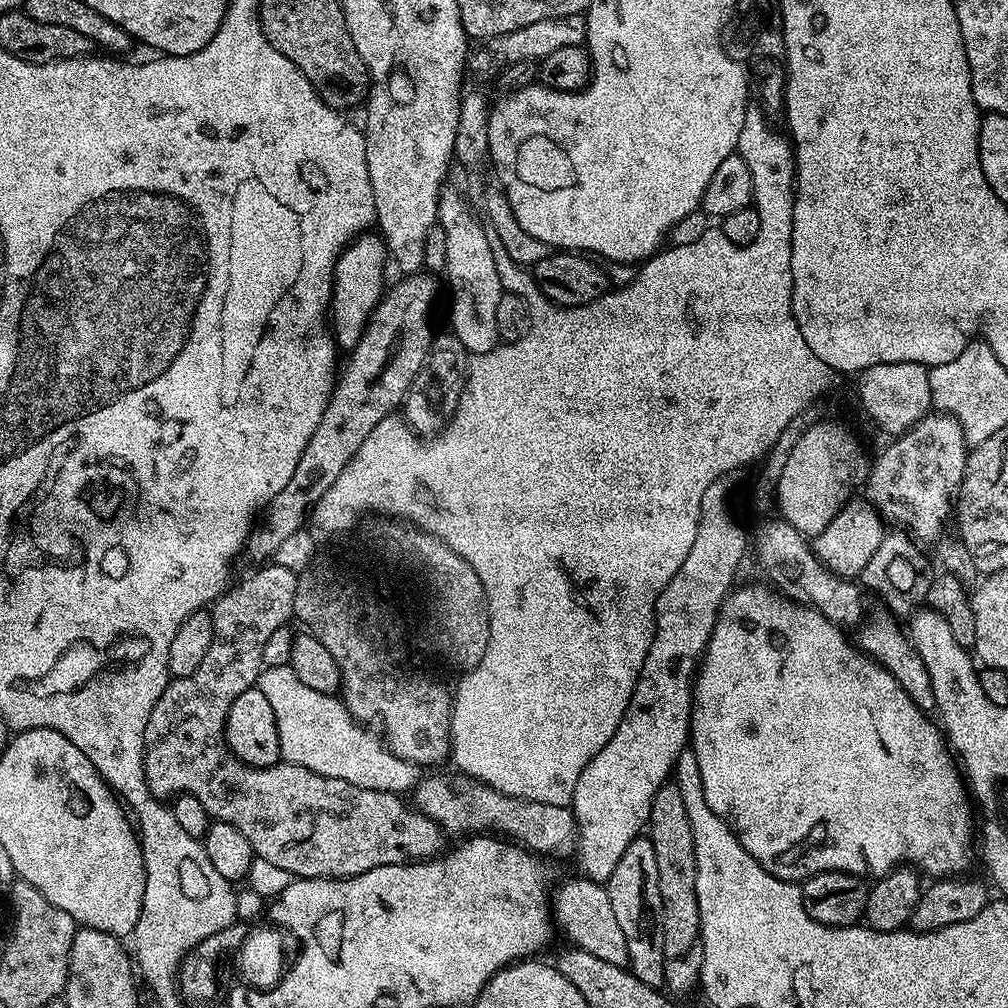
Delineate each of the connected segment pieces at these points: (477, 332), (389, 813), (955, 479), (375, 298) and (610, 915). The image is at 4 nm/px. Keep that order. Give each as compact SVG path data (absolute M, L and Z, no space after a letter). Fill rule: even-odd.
M451 186L440 190L438 227L446 230L446 266L448 288L452 291L452 335L462 342L470 354L489 352L501 343L498 322L498 302L502 302L505 290L498 274L494 253L490 250L490 241L481 217L472 213L472 205L467 195Z
M273 562L265 563L257 568L260 569L257 572L250 573L237 588L235 586L229 587L211 605L210 611L214 618L214 642L210 642L210 650L206 650L206 658L202 658L202 666L198 666L198 670L194 670L194 674L189 676L177 676L169 679L168 685L162 690L162 698L158 698L158 702L154 702L154 710L150 710L150 722L146 722L146 734L144 735L144 773L153 796L157 798L175 798L186 795L198 798L198 802L202 802L202 806L206 806L208 815L213 821L221 820L230 826L234 826L234 830L240 831L245 836L246 842L250 842L252 851L257 857L265 859L273 867L277 867L279 871L288 871L292 878L305 876L306 878L341 880L358 874L366 874L366 870L374 870L374 866L414 864L421 860L439 857L446 848L446 845L444 845L444 839L446 839L444 829L438 827L426 814L416 811L411 803L403 804L400 801L403 799L397 793L379 788L354 786L345 780L326 778L322 774L314 774L314 770L306 770L306 766L294 766L283 762L269 768L251 768L249 764L241 762L228 749L228 744L224 741L226 714L230 714L230 706L234 706L234 698L238 698L238 694L242 694L247 688L253 687L259 681L261 671L264 668L262 646L266 646L266 638L270 638L270 634L274 634L274 630L285 627L289 623L288 619L291 621L294 616L297 573Z
M936 410L891 443L877 460L871 461L867 499L889 525L909 528L904 530L917 541L936 542L945 531L944 523L949 523L953 515L956 493L966 470L970 445L962 426L954 417Z
M376 234L357 236L336 259L336 270L332 277L330 324L334 329L334 339L341 349L351 350L362 338L368 319L380 305L386 291L384 267L389 267L389 264L388 249L383 239Z
M579 879L566 881L551 897L550 907L559 931L561 928L572 939L569 941L586 950L586 954L595 954L602 962L610 962L610 966L625 967L628 962L626 938L614 914L614 906L610 906L607 887L595 880Z

